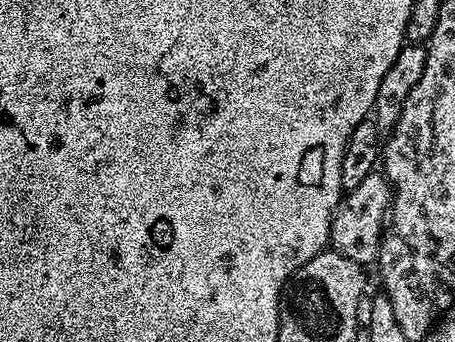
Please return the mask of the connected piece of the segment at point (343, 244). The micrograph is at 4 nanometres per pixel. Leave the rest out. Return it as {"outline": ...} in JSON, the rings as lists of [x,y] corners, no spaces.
{"outline":[[[377,170],[366,174],[363,182],[358,182],[354,190],[341,195],[340,204],[334,210],[328,234],[331,251],[342,254],[342,258],[350,258],[350,262],[361,266],[375,265],[380,239],[384,237],[388,209],[391,206],[392,185],[384,177],[383,171]]]}

